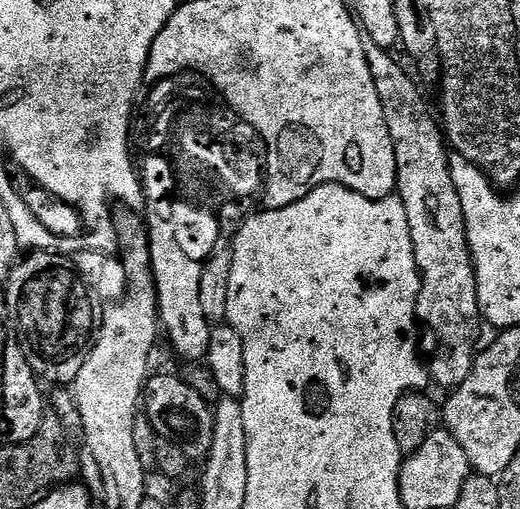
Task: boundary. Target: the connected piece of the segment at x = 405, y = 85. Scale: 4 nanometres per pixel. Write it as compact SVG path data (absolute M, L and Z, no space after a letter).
M374 45L367 48L377 97L381 97L381 109L395 146L397 195L407 210L415 260L423 281L415 314L426 326L428 323L435 330L444 347L443 356L435 364L430 364L429 379L439 387L454 389L460 387L475 368L481 322L475 266L467 240L465 213L461 213L461 197L457 197L457 185L453 185L451 155L445 132L436 112L435 115L431 112L426 97L419 92L420 84L413 78L412 72L407 72L391 54L390 50Z

